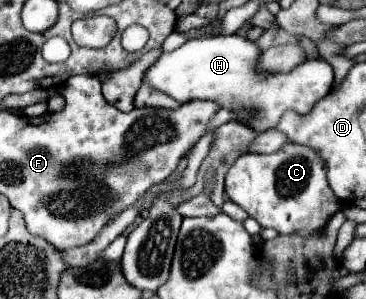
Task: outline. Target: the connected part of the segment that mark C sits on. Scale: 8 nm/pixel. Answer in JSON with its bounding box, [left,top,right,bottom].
[225,145,341,235]

